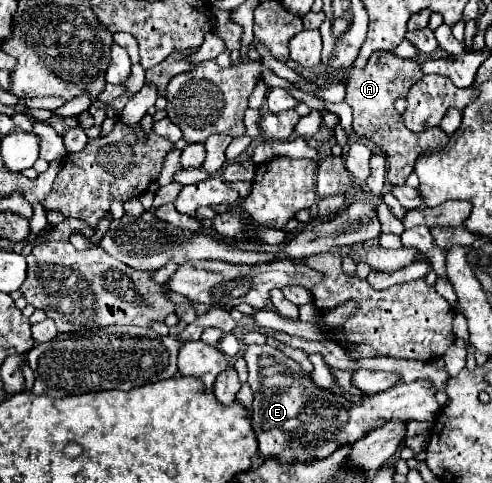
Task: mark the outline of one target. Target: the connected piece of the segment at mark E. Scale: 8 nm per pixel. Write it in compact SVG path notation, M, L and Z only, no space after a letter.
M248 345L248 347L244 349L244 359L246 359L246 363L248 363L248 383L250 383L252 391L254 391L252 429L254 429L256 439L258 439L258 455L260 455L260 459L264 459L264 461L266 461L266 459L276 459L278 463L312 463L312 461L320 461L320 459L330 457L330 453L338 451L342 445L352 445L354 441L358 441L358 439L360 439L362 435L366 435L380 419L384 419L384 421L406 421L406 423L408 423L408 421L434 421L436 415L438 415L438 409L440 409L440 405L438 405L436 399L434 399L436 389L432 387L432 383L430 383L428 379L418 379L418 381L408 383L408 385L406 385L406 383L398 383L398 385L394 385L394 387L388 389L388 391L382 391L382 393L376 393L376 395L364 395L362 399L358 399L358 397L346 397L346 395L342 395L342 393L332 393L332 391L328 391L328 389L318 387L318 385L312 381L312 377L310 377L308 373L304 373L302 367L300 367L294 359L286 357L282 351L270 347L270 345Z

